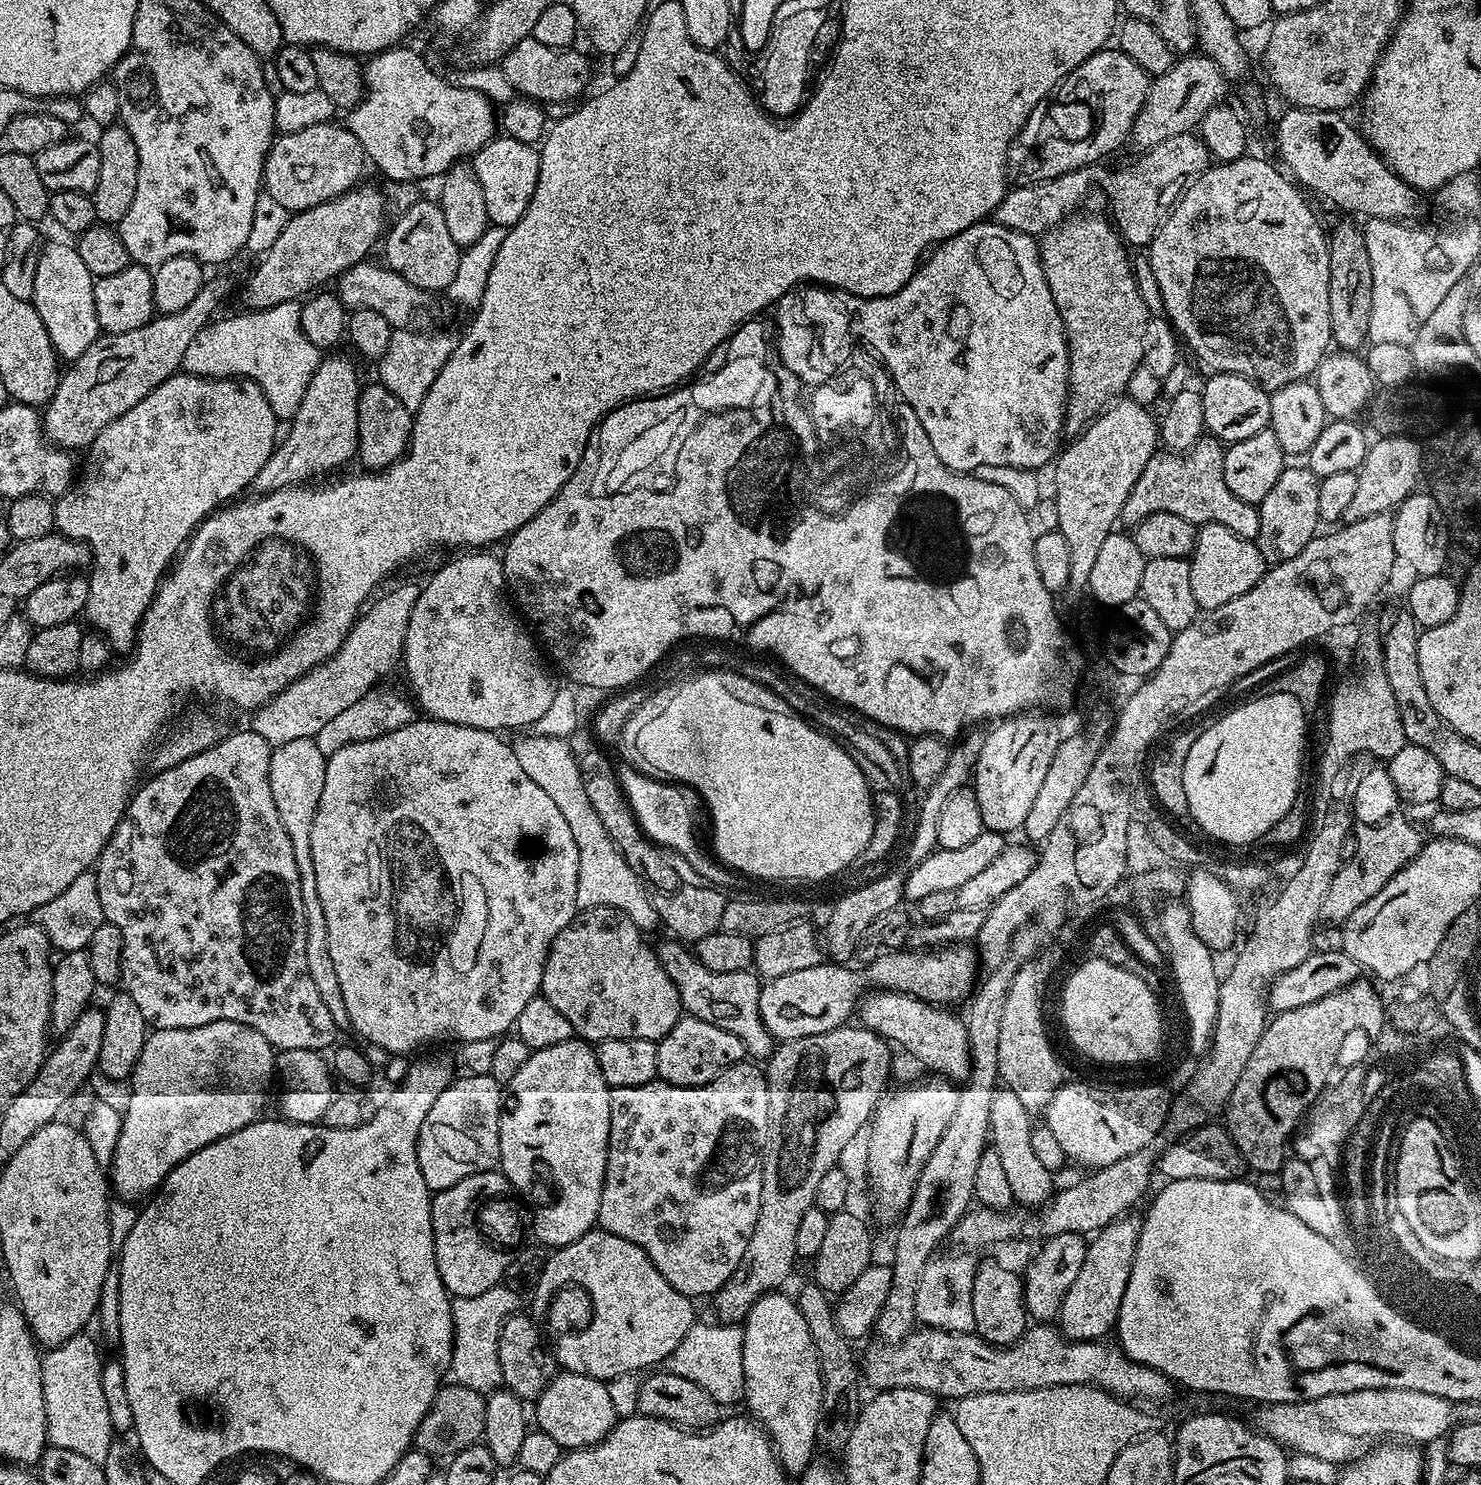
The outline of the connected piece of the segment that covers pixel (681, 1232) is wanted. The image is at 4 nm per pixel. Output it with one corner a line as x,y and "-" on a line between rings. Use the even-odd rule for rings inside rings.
752,1062
730,1066
709,1084
697,1088
683,1088
663,1082
653,1082
642,1086
622,1086
613,1088
610,1094
610,1134
608,1135
608,1157
606,1174
602,1186
602,1198
598,1206
598,1224
603,1231
618,1234
626,1242
634,1242
646,1252
650,1262
658,1266
658,1274
674,1286
684,1296
708,1296
720,1291
730,1274
742,1262
746,1246
750,1246
750,1234
754,1234
754,1222
758,1222
758,1206
762,1202
762,1170
764,1169
764,1147
768,1141
768,1078
763,1067
755,1068

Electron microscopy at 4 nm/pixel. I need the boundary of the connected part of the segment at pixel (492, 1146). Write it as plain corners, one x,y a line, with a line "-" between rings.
464,1074
464,1077
453,1079
442,1094
438,1094
438,1102
430,1106
430,1114
426,1114
426,1122
420,1127
420,1137
416,1143
418,1166
422,1170
422,1178
426,1178
426,1186
438,1193
454,1186
454,1182
462,1182
462,1178
470,1178
470,1174
490,1172
497,1167
500,1158
500,1105
502,1103
502,1085
489,1075

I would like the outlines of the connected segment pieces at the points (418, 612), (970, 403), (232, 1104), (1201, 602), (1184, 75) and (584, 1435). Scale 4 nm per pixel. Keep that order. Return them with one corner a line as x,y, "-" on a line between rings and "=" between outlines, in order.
468,550
457,555
457,560
442,565
429,578
428,585
421,587
406,630
402,668
404,664
404,676
416,691
415,703
418,708
420,703
425,717
500,734
505,731
503,728
537,724
550,702
554,702
558,684
548,673
549,665
537,637
522,623
506,595
503,559
488,552
491,551
=
981,222
965,232
951,236
949,240
937,243
931,255
917,267
912,280
902,286
902,290
869,300
864,296
851,296
848,292
842,292
842,298
854,314
861,341
868,343
880,355
881,362
888,367
900,391
899,399
913,408
918,422
922,422
922,430
926,430
926,438
930,438
930,446
934,446
934,454
938,454
938,458
942,458
950,470
969,474
975,473
978,466
1018,466
1040,470
1043,464
1053,463
1061,447
1064,409
1068,403
1068,337
1064,334
1064,324
1060,320
1054,294
1050,294
1050,286
1042,270
1039,243
1033,237
995,222
=
219,1020
197,1028
149,1031
148,1041
142,1046
142,1054
130,1077
132,1093
128,1096
128,1109
125,1107
122,1112
118,1146
114,1146
110,1165
111,1191
125,1202
147,1197
190,1154
261,1119
260,1111
268,1100
267,1088
274,1084
275,1072
276,1052
272,1044
258,1030
245,1024
=
1206,524
1197,531
1196,548
1190,557
1190,587
1197,609
1226,606
1226,602
1254,587
1265,571
1266,561
1253,541
1234,534
1234,530
1221,524
=
1188,54
1177,59
1170,70
1166,70
1160,76
1155,77
1148,85
1148,94
1142,110
1138,112
1138,118
1134,120
1131,143
1137,144
1140,150
1147,150
1166,142
1166,138
1178,138
1178,134
1192,132
1200,123
1202,118
1215,104
1221,103
1228,92
1229,81
1226,79
1220,67
1210,57
1203,54
=
563,1370
557,1371
556,1377
549,1382
546,1390
542,1390
540,1397
534,1401
534,1408
536,1408
535,1427
541,1432
550,1434
550,1438
554,1438
554,1442
558,1442
558,1446
562,1450
594,1446
599,1440
608,1437
618,1419
614,1406
610,1402
610,1390
605,1381
595,1380
586,1374
574,1374

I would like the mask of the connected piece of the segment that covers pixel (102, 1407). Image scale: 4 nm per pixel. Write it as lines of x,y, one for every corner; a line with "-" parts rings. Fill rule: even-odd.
88,1334
70,1338
59,1348
43,1353
42,1394
46,1402
48,1444
62,1450
74,1450
82,1458
103,1462
114,1439
110,1410
106,1410
106,1397
102,1395
100,1369
102,1355

